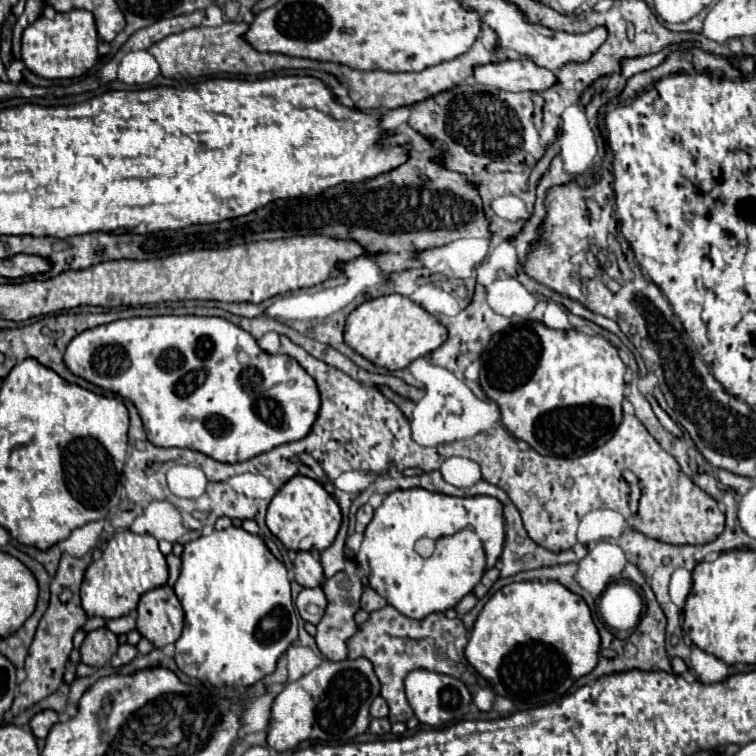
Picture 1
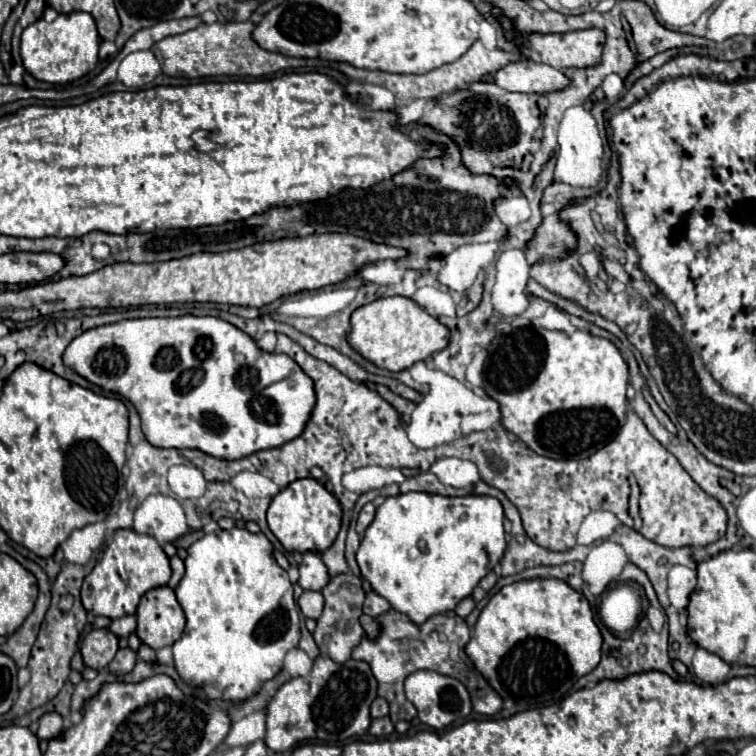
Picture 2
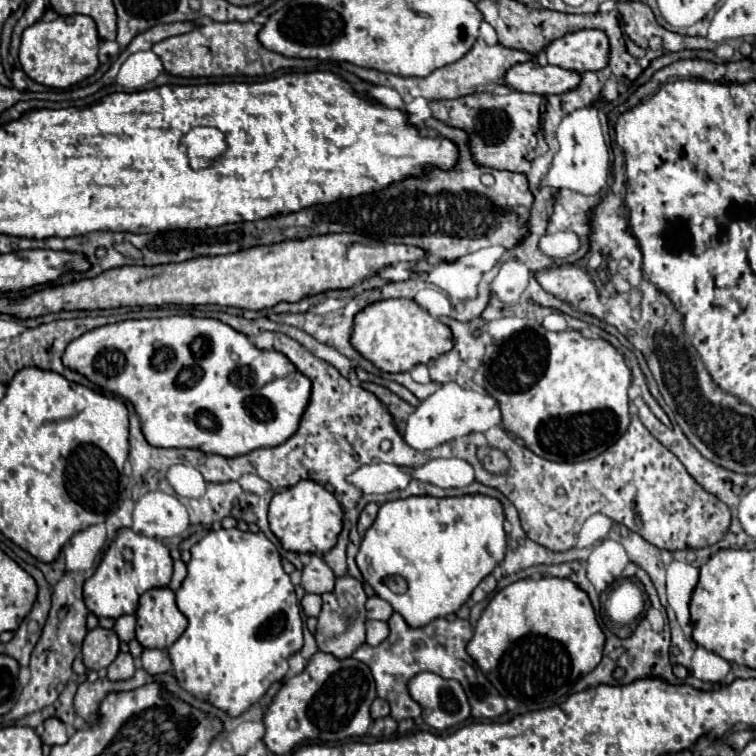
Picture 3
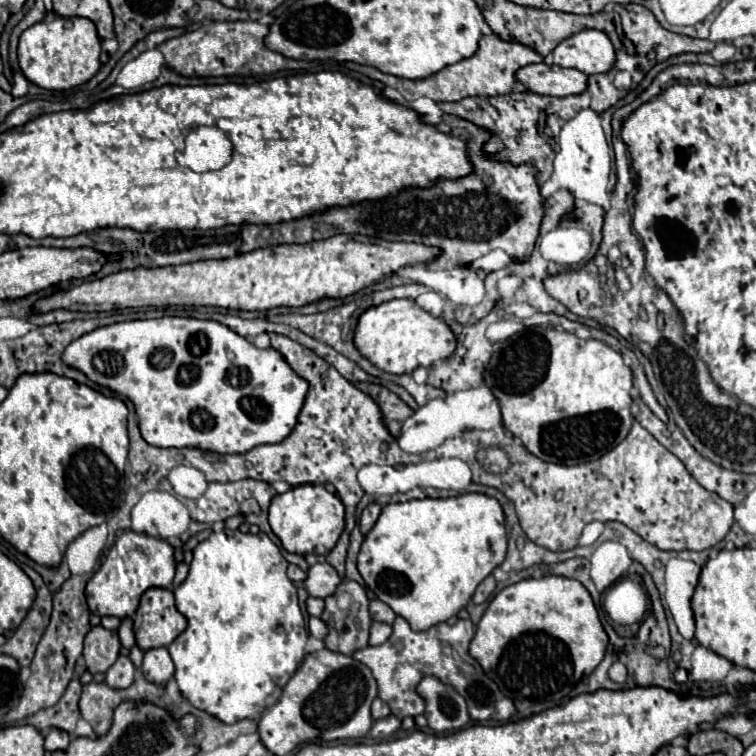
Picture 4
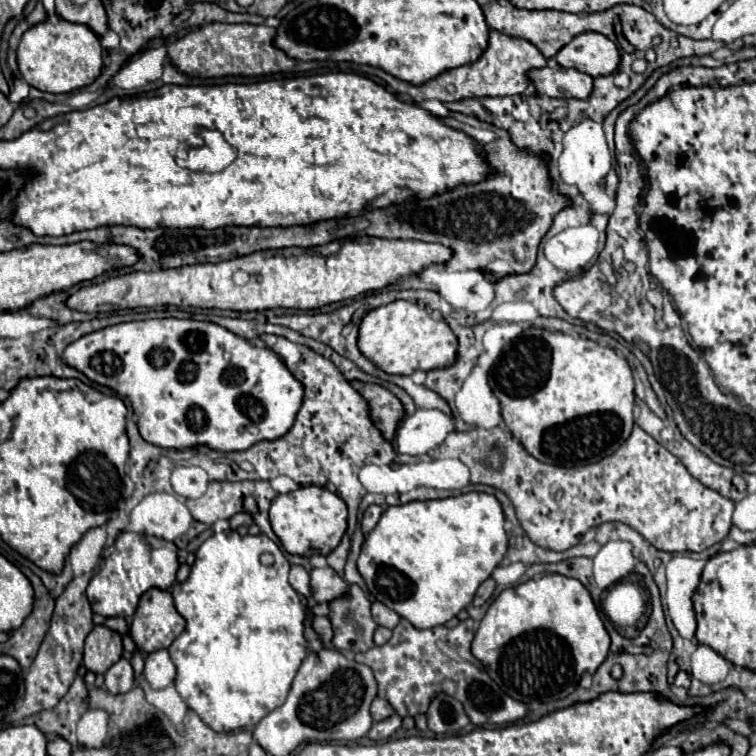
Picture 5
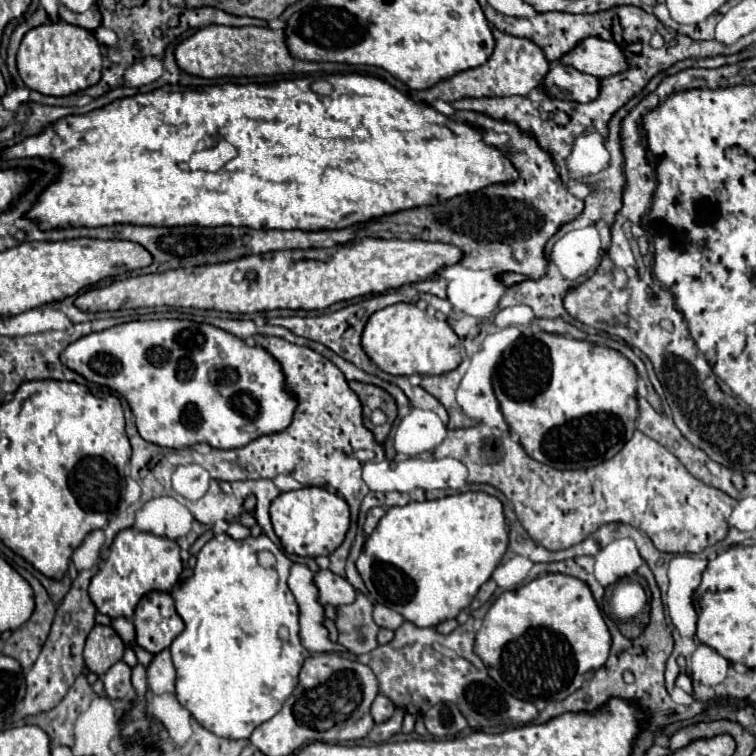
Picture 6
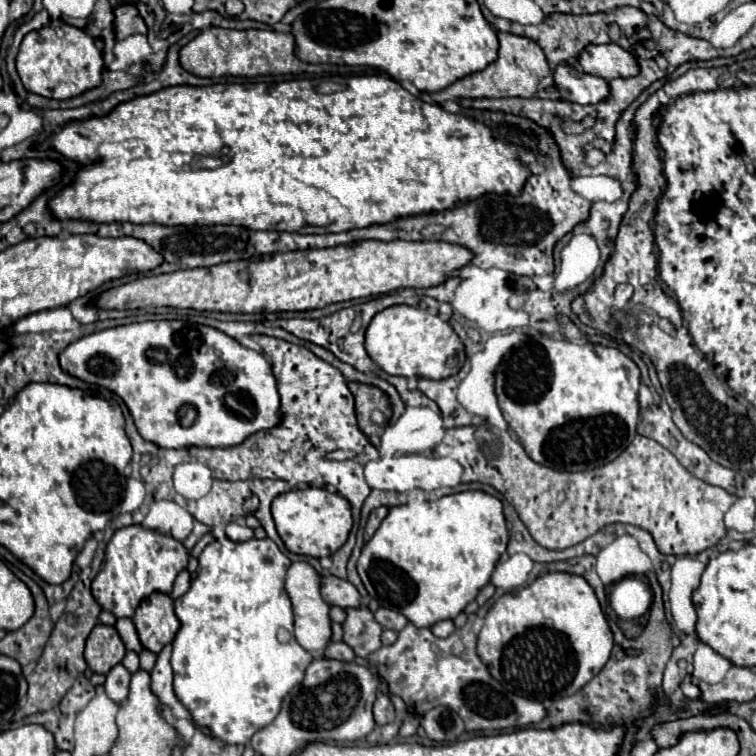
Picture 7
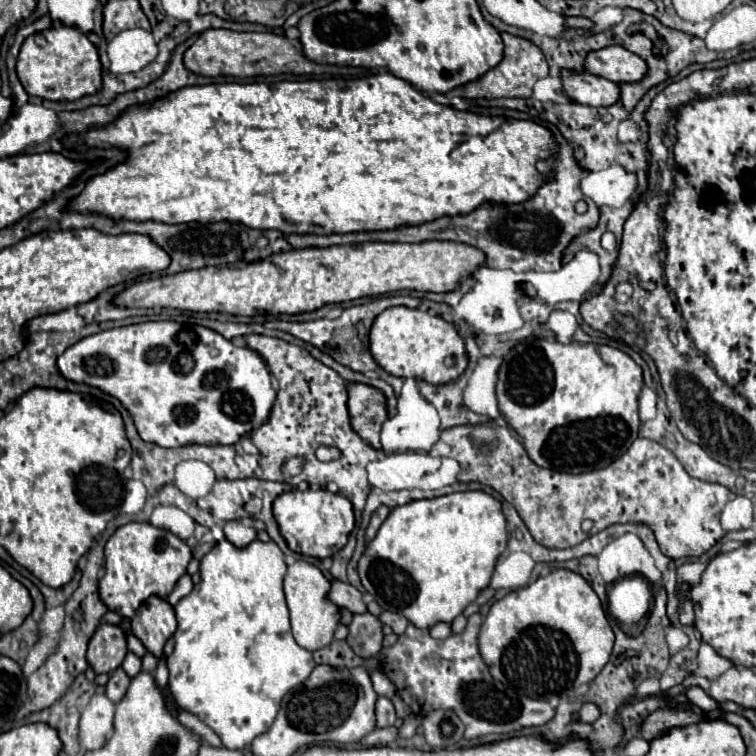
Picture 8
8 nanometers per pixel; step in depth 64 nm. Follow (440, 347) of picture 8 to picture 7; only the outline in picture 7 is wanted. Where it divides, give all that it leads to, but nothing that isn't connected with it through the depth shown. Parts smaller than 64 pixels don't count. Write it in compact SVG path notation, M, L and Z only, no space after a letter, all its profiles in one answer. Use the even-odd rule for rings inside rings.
M390 306L382 312L378 312L368 330L366 330L366 350L368 356L388 374L392 376L418 376L418 378L428 378L428 380L444 380L444 376L454 376L462 364L464 364L464 344L460 342L458 334L452 330L452 326L438 316L426 314L414 306Z

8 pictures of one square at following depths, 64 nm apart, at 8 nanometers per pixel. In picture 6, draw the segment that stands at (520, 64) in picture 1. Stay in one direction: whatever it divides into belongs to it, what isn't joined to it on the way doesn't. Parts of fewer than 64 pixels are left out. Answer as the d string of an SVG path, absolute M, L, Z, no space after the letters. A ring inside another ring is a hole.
M554 64L544 78L548 92L560 100L592 102L600 94L600 80L596 76L578 72L568 64Z

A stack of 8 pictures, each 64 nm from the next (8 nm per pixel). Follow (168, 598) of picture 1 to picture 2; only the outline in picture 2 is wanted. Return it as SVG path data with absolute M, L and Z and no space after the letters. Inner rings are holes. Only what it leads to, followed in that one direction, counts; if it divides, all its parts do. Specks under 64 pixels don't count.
M168 586L148 590L138 604L136 636L142 644L160 650L172 646L184 632L186 618Z

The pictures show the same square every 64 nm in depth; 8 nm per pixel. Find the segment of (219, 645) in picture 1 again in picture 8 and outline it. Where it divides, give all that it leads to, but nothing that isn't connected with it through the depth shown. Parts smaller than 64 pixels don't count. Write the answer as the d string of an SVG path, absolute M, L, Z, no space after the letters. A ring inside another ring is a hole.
M222 540L218 542L200 562L200 582L194 586L194 590L184 596L178 604L176 604L176 620L178 620L178 630L174 632L174 652L166 658L166 664L168 664L168 670L170 670L170 680L168 680L168 686L170 686L170 692L176 700L176 704L180 704L184 710L192 712L194 716L198 716L204 724L208 724L222 740L222 744L228 748L228 750L244 750L246 746L252 744L252 740L256 736L260 736L260 732L268 732L268 728L272 726L272 720L276 718L278 714L278 708L280 708L280 700L284 698L284 694L288 690L292 690L294 686L302 684L310 674L312 674L312 652L304 650L302 646L296 644L296 640L292 638L292 632L290 632L290 620L288 620L288 608L286 608L286 600L284 600L284 592L282 592L282 578L286 574L286 564L284 564L284 554L282 550L274 544L274 542L260 542L260 540L254 540L248 548L244 550L238 550L234 548L228 540Z

